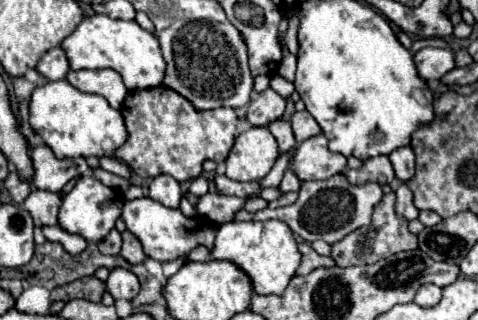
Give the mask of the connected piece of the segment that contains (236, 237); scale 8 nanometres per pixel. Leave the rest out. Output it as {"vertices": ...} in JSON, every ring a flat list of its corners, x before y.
{"vertices":[[232,220,228,224,222,224,218,228,210,254,214,260,228,260,236,264,240,270,244,270,250,278,252,290,262,296,268,296,268,294,282,296,290,278,300,266,300,258,302,258,292,230,280,220,266,220,266,222]]}

